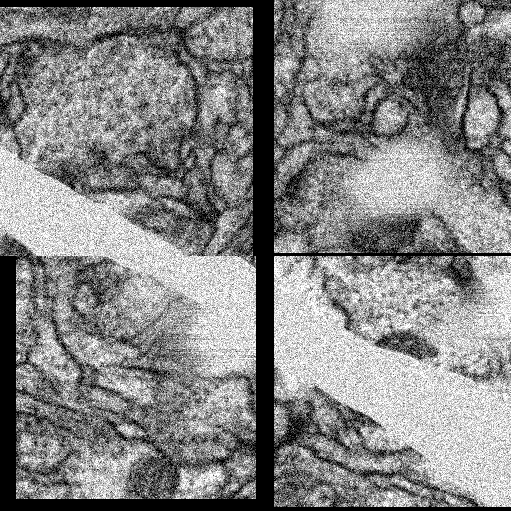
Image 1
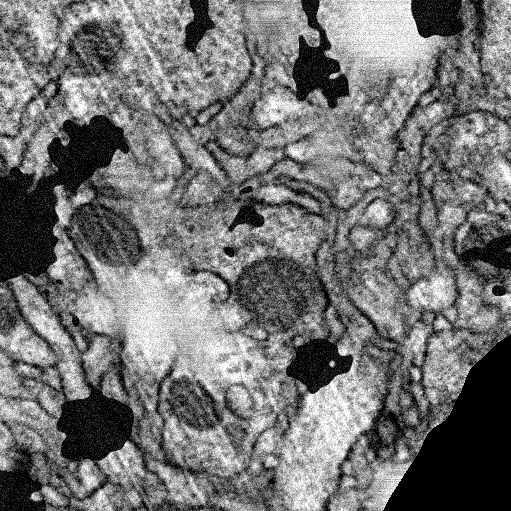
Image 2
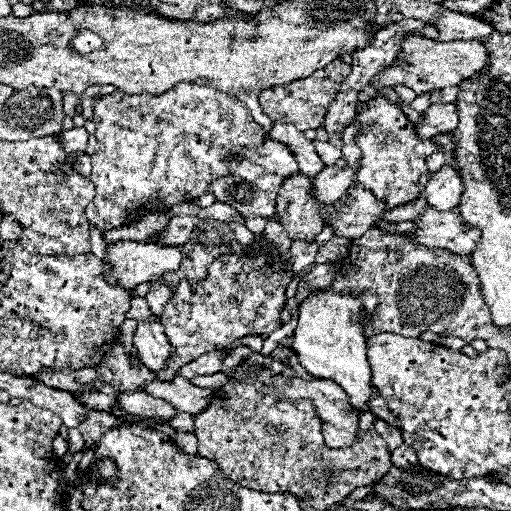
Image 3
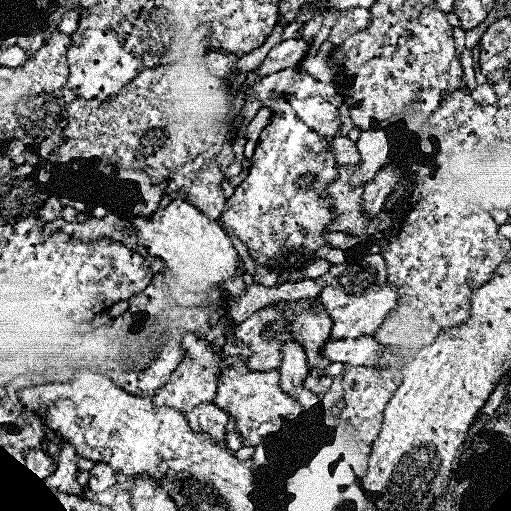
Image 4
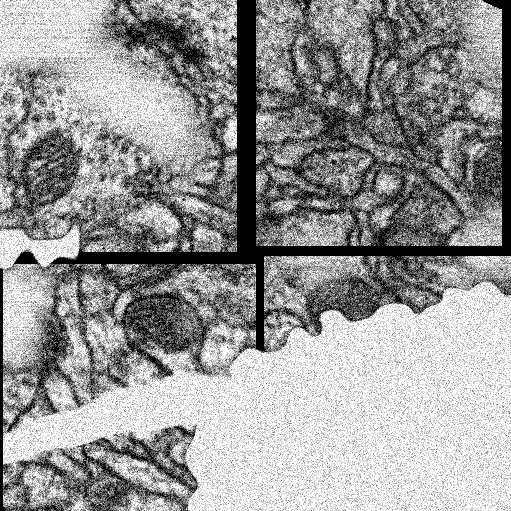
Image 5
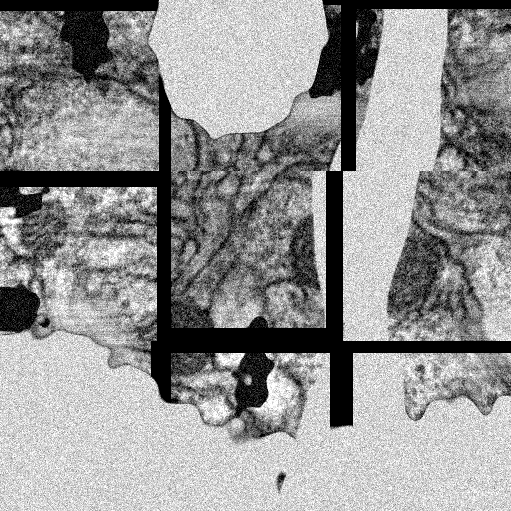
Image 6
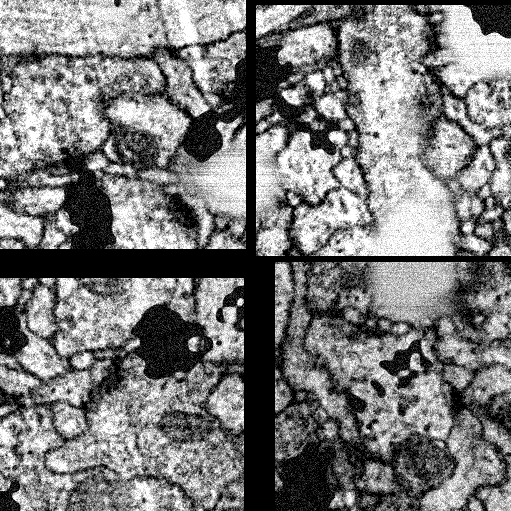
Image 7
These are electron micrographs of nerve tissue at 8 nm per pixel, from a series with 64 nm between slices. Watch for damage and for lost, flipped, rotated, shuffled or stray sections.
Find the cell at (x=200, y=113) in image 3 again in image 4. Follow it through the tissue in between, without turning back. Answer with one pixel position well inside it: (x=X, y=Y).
(x=442, y=246)

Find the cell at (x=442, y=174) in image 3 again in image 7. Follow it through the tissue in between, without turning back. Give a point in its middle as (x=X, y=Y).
(x=348, y=172)

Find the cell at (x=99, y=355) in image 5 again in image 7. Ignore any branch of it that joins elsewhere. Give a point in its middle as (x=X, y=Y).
(x=40, y=310)

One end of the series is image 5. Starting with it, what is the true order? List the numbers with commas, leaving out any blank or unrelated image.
5, 2, 6, 1, 3, 4, 7

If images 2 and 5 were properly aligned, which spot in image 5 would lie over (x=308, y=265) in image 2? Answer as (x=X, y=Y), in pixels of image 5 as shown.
(x=364, y=273)

